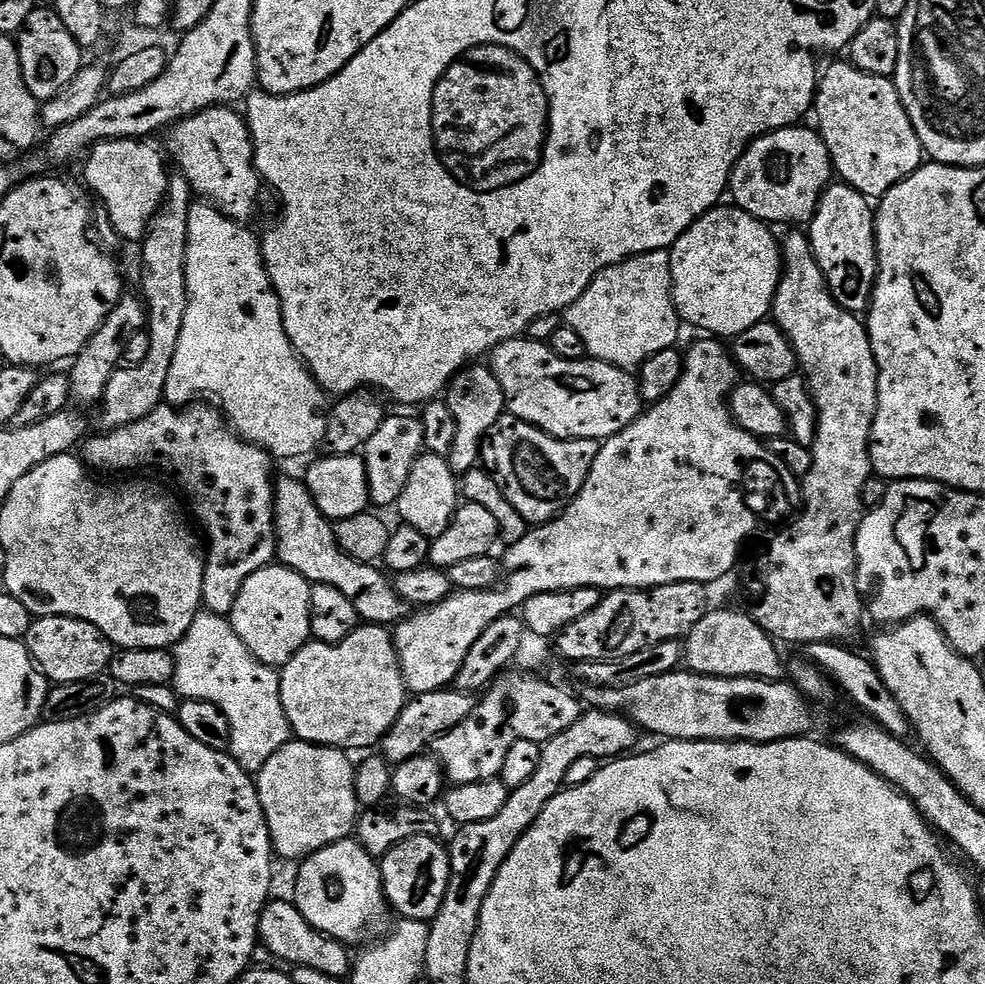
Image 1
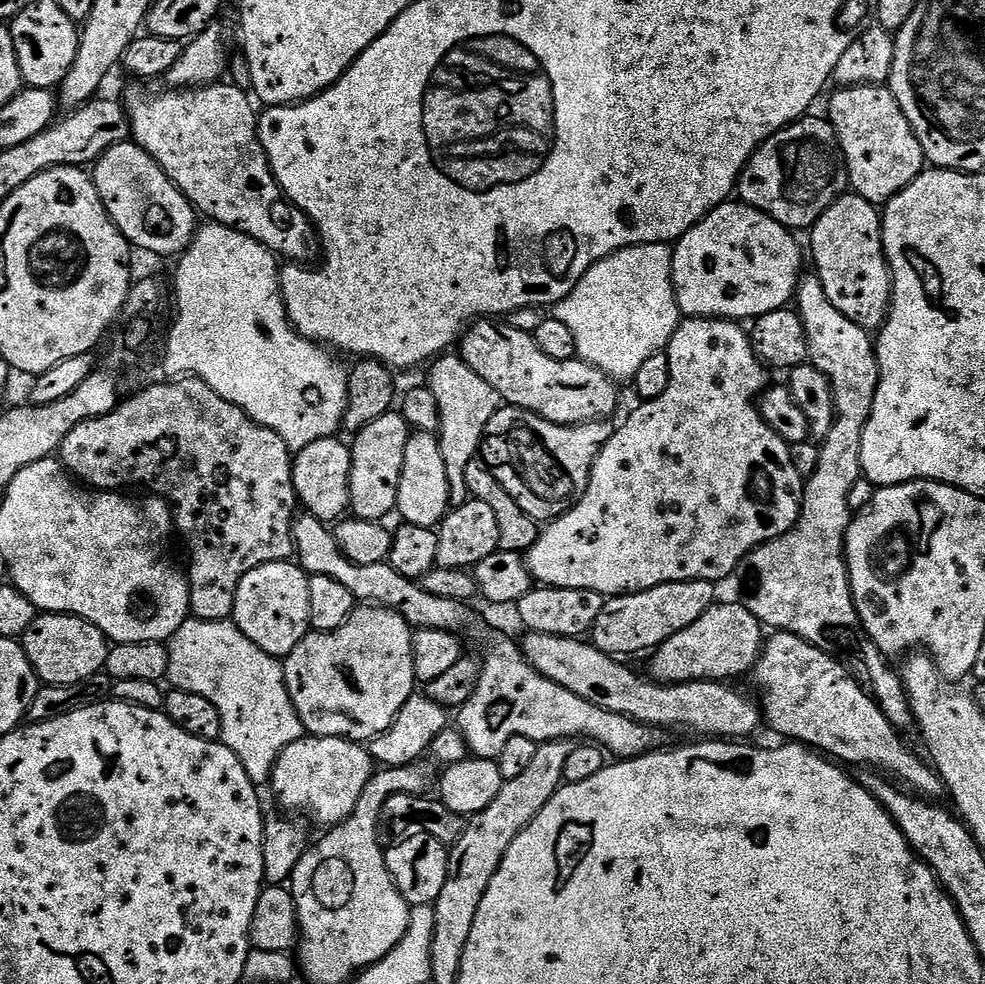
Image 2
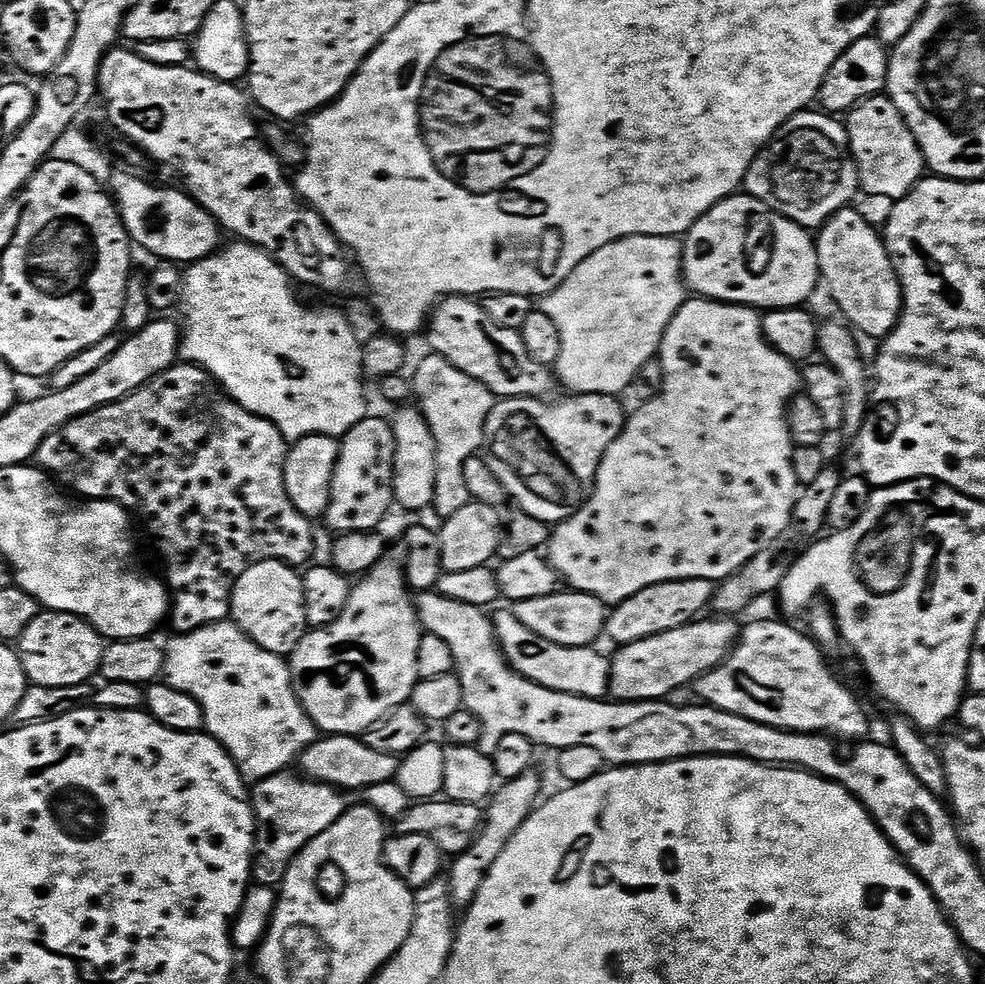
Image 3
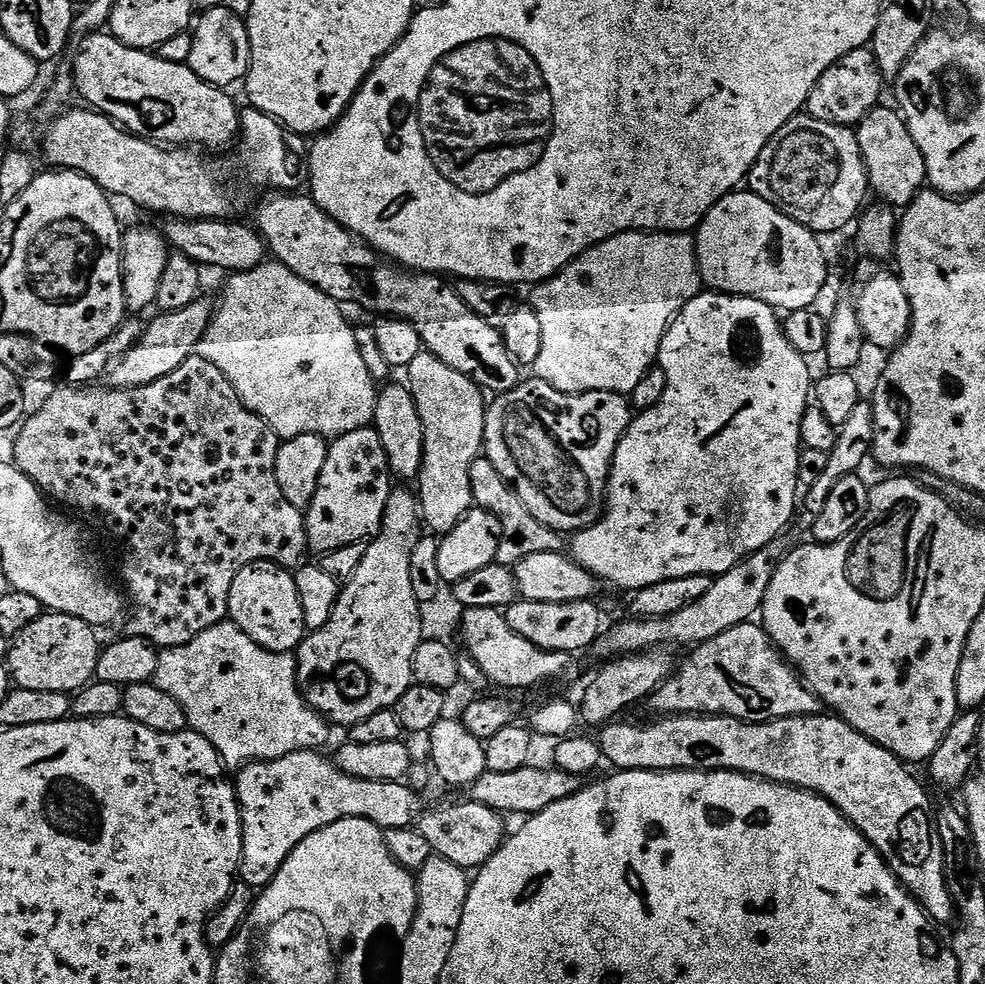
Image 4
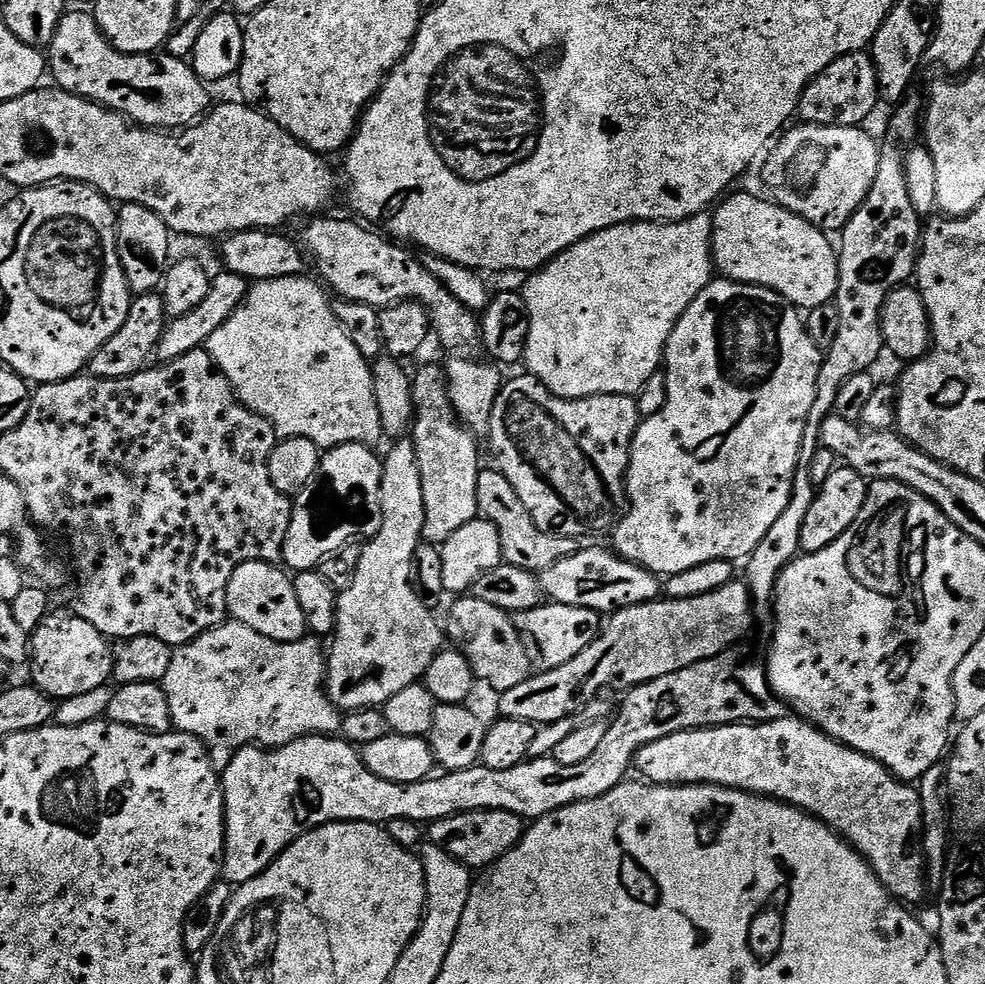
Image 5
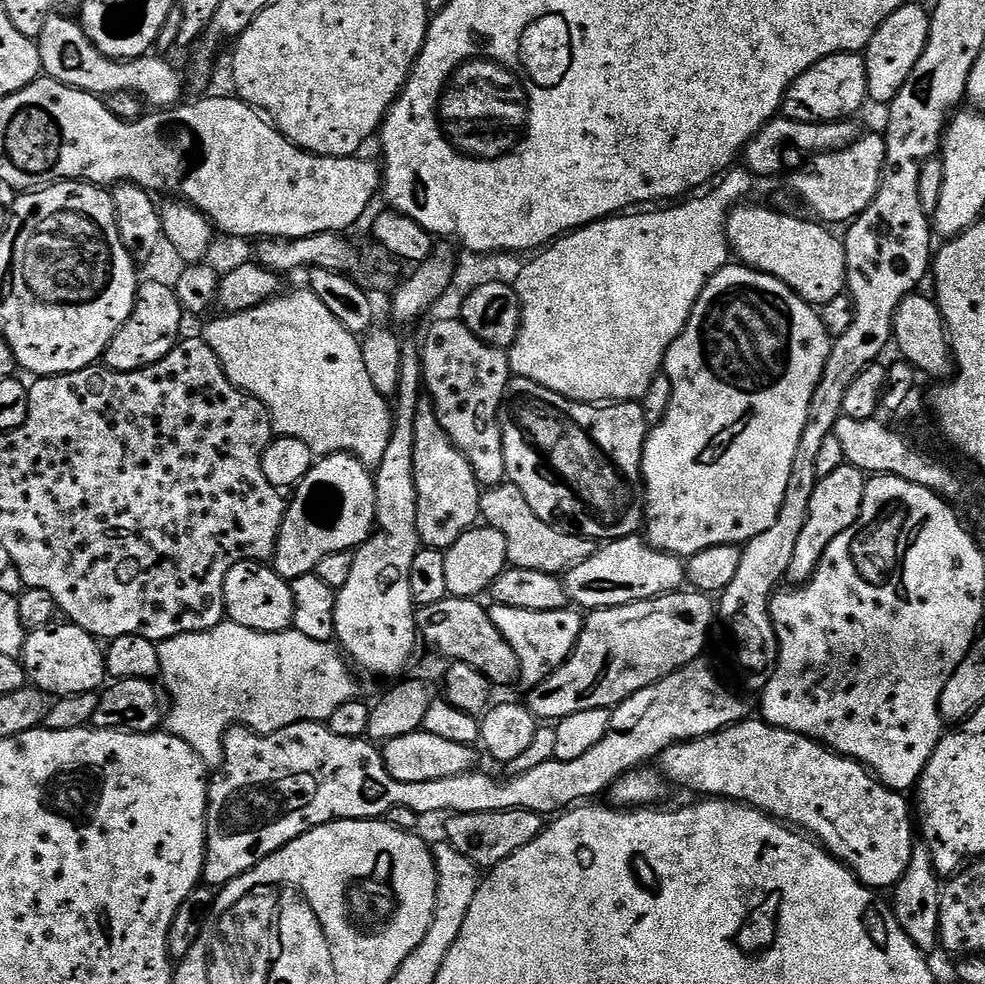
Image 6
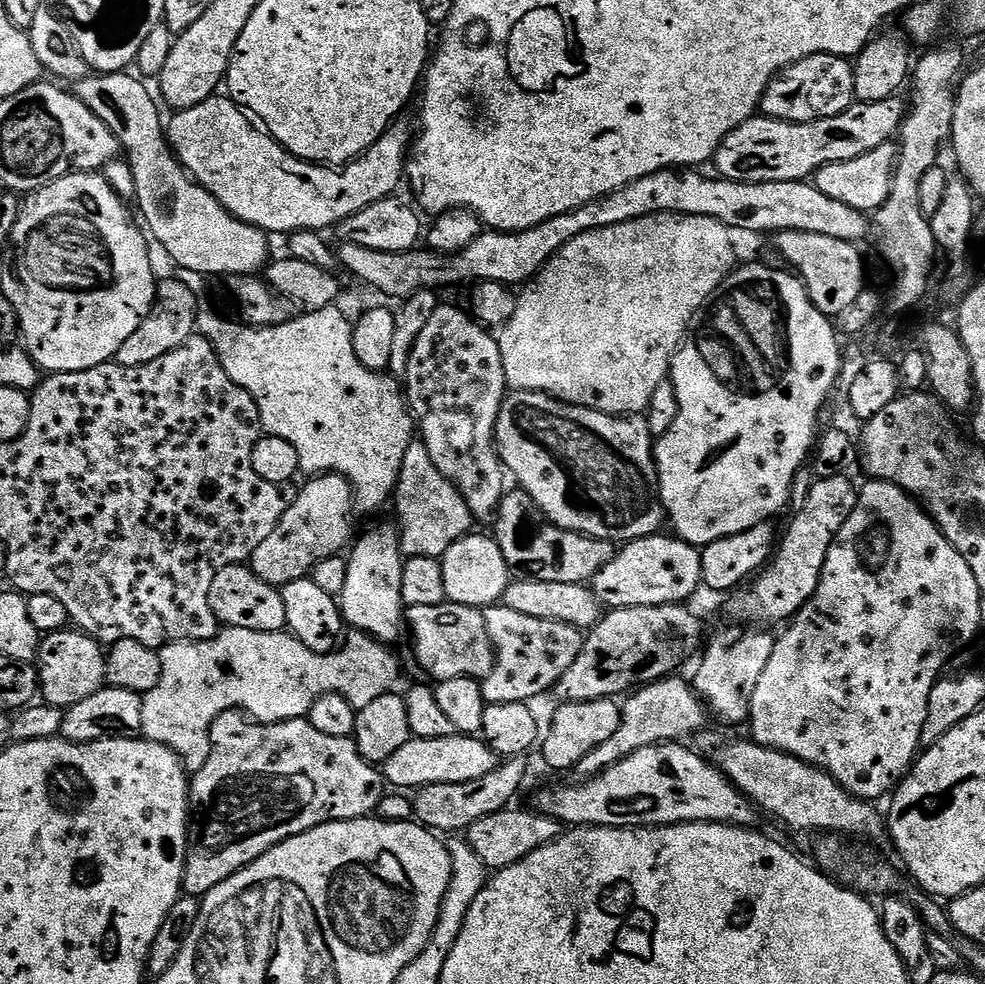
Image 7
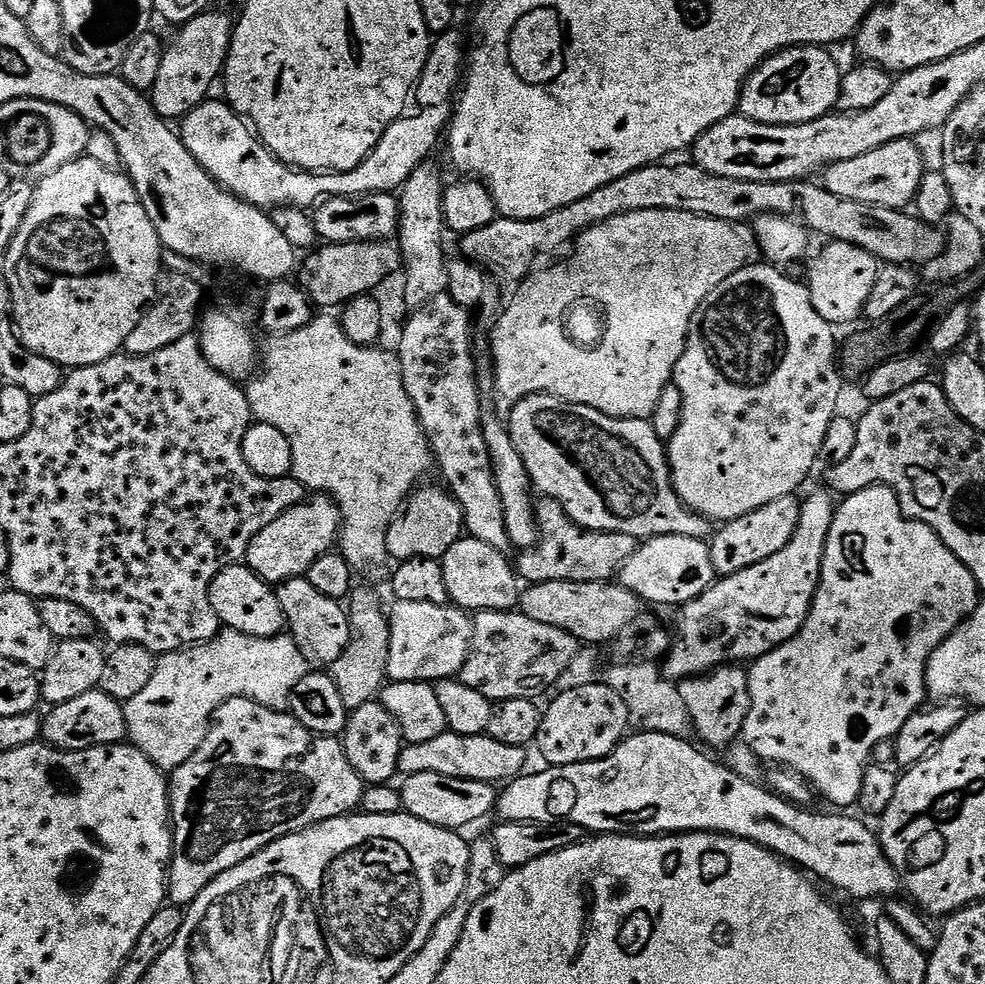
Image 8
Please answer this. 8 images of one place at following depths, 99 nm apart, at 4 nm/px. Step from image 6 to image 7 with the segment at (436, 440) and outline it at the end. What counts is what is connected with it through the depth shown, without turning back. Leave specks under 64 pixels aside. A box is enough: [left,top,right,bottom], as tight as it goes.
[394,442,474,558]

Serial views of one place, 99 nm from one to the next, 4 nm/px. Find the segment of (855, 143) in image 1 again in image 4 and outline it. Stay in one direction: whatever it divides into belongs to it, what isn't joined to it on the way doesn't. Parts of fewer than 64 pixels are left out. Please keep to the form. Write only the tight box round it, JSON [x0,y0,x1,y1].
[855,106,928,210]

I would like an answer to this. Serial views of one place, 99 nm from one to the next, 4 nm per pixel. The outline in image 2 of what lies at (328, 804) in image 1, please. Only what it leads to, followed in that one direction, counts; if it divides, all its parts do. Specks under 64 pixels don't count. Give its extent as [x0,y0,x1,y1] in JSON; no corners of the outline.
[270,734,374,826]

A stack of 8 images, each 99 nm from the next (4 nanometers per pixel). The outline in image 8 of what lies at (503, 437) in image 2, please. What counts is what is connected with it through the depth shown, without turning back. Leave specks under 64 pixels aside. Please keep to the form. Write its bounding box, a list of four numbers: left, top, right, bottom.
[506,392,713,542]

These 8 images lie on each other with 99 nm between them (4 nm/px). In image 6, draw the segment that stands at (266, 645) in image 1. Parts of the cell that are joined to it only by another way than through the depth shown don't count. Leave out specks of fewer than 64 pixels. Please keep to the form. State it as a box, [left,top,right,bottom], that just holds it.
[224,560,293,632]

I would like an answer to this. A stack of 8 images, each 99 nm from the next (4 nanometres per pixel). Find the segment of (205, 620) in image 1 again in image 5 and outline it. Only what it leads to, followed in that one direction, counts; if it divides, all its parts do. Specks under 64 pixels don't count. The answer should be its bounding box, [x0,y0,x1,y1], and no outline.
[162,622,342,774]

